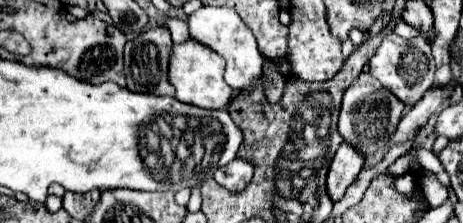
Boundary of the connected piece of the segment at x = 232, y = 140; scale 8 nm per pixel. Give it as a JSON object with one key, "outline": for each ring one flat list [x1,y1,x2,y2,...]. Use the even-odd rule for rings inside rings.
{"outline":[[224,109,224,117,222,117,222,111,220,113,212,113,212,117,216,117,222,125,224,125,224,135,226,135,226,141,224,141,224,149,226,149,226,165,230,161,236,159,238,155,238,147,242,143,242,131,240,127,236,127,236,123,230,119,228,111]]}

